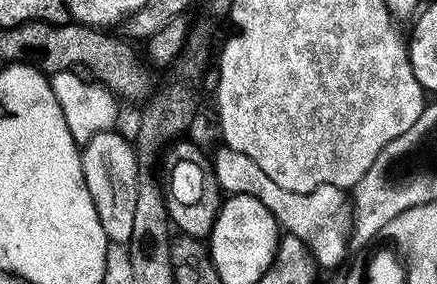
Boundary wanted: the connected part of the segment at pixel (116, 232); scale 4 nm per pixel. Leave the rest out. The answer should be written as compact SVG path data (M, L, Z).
M109 130L94 134L90 142L83 145L80 161L82 174L86 182L86 190L90 190L90 198L94 202L94 210L98 214L98 222L102 222L102 230L106 230L106 238L113 245L127 245L134 234L134 205L138 202L138 174L142 171L140 161L136 158L133 141L128 140L120 130Z

